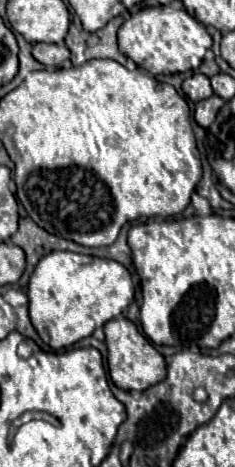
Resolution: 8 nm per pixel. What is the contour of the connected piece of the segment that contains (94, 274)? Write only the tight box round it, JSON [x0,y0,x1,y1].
[28,251,134,349]

